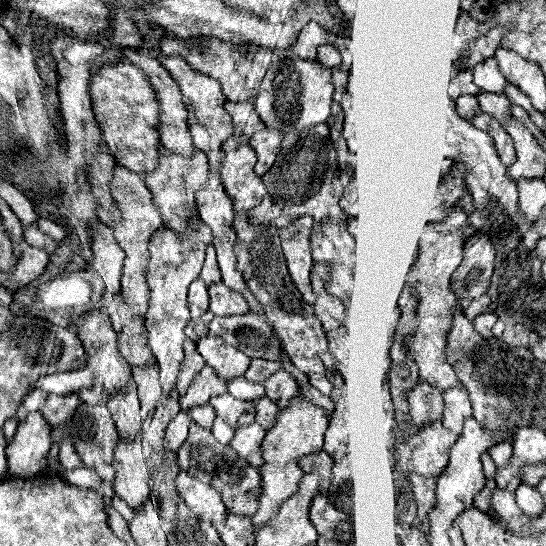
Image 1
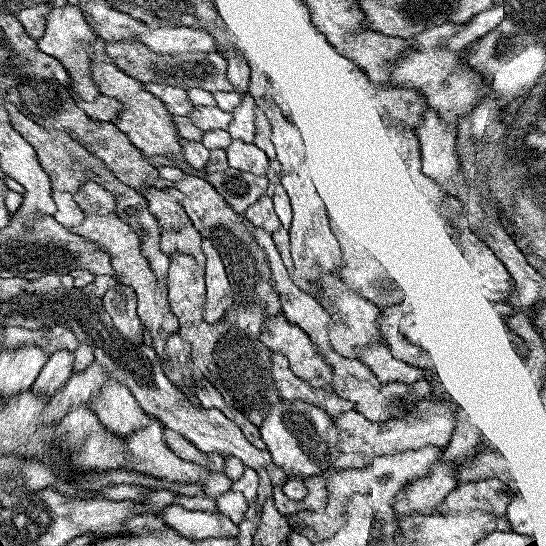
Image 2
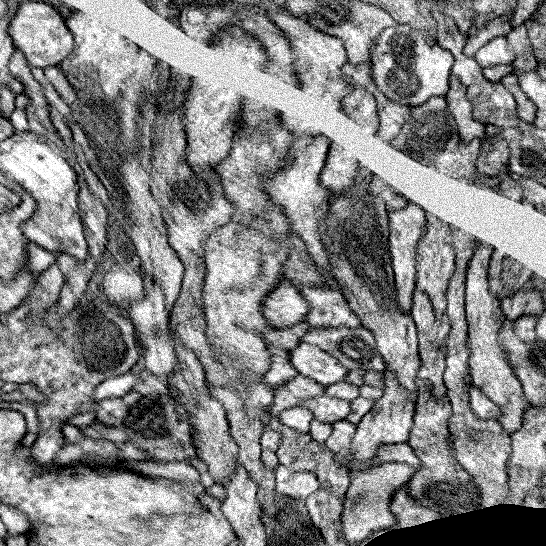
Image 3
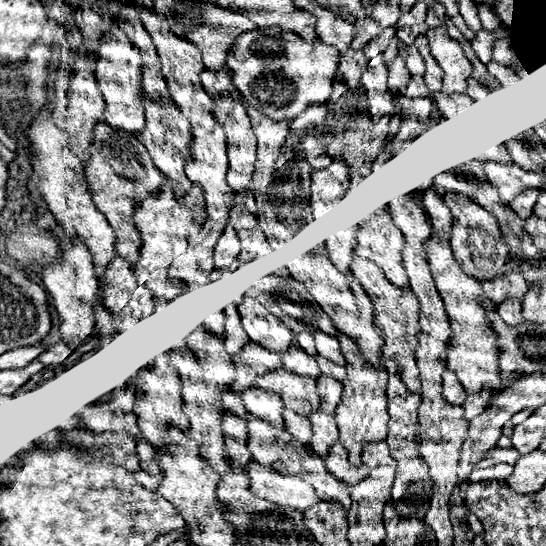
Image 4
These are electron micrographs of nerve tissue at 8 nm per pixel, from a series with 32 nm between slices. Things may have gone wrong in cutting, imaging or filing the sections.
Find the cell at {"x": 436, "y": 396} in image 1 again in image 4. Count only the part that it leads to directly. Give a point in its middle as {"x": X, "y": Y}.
{"x": 453, "y": 391}

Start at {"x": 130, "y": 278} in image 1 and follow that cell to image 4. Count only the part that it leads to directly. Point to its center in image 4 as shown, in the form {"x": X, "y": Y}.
{"x": 122, "y": 170}

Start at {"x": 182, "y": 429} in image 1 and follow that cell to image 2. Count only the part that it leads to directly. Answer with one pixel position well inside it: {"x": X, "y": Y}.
{"x": 237, "y": 73}

